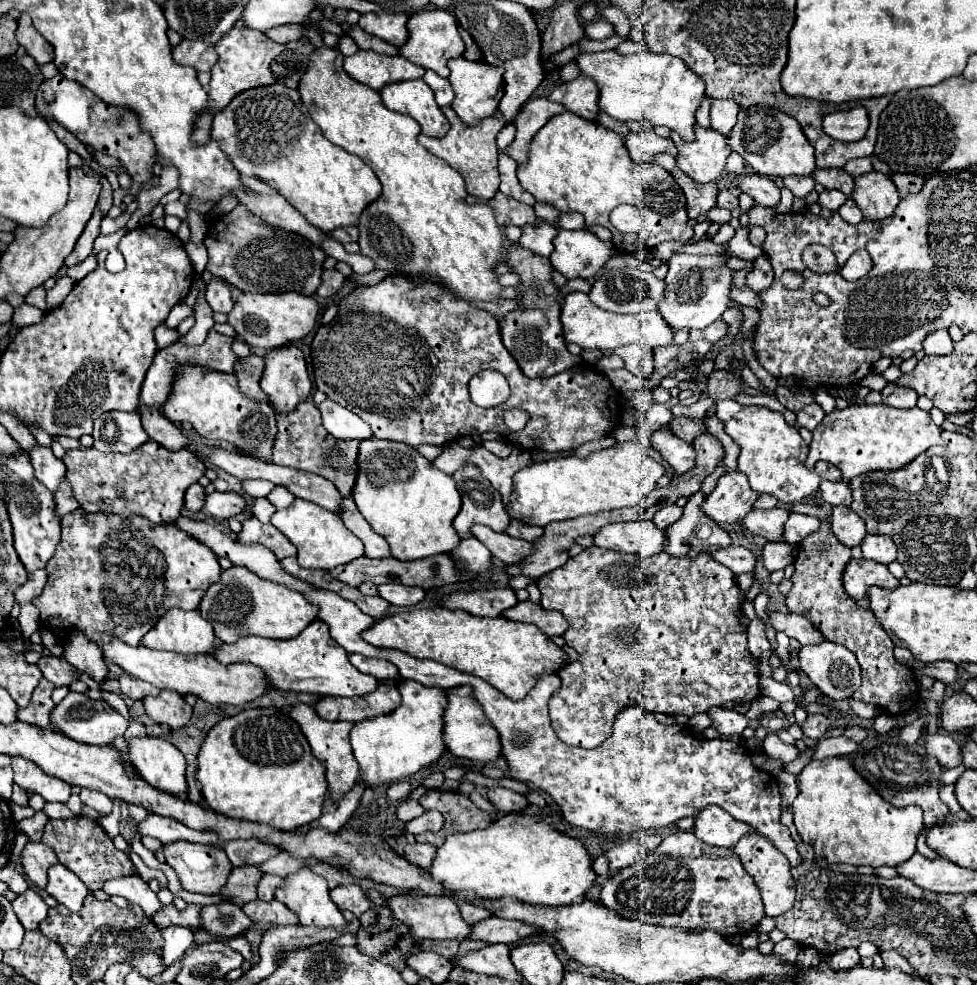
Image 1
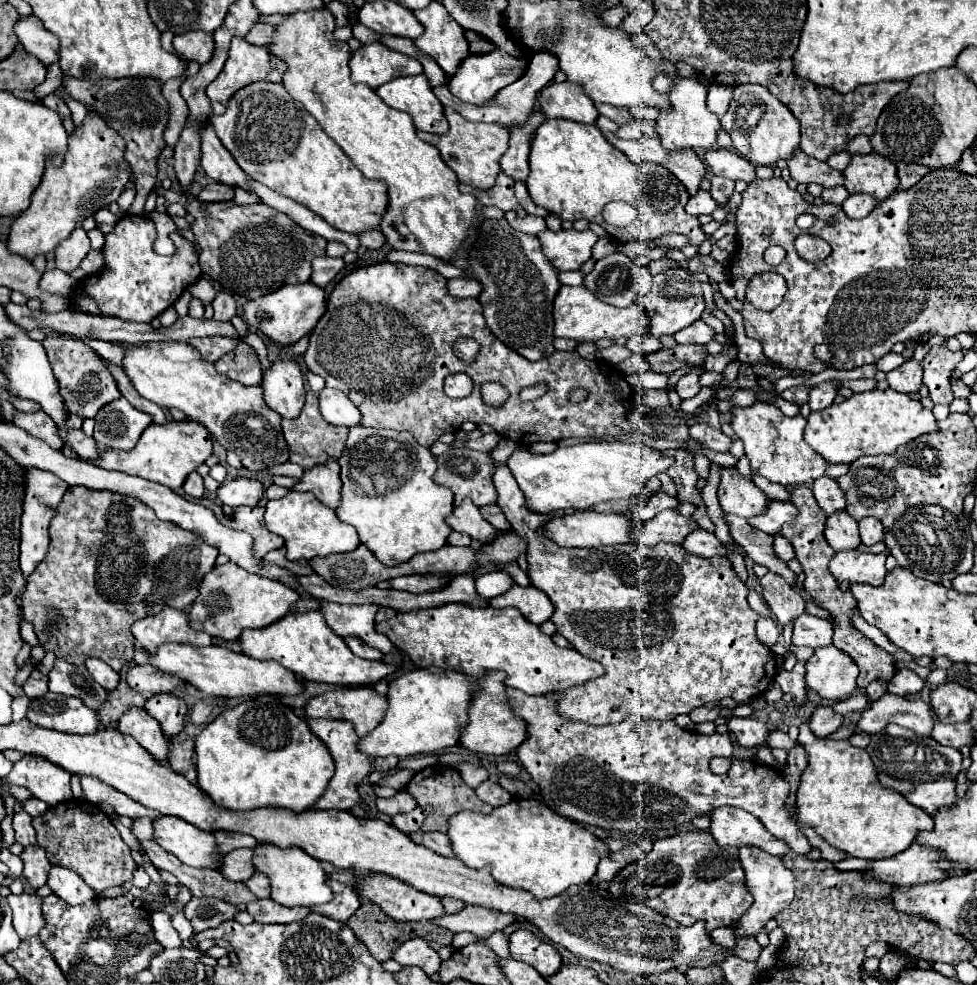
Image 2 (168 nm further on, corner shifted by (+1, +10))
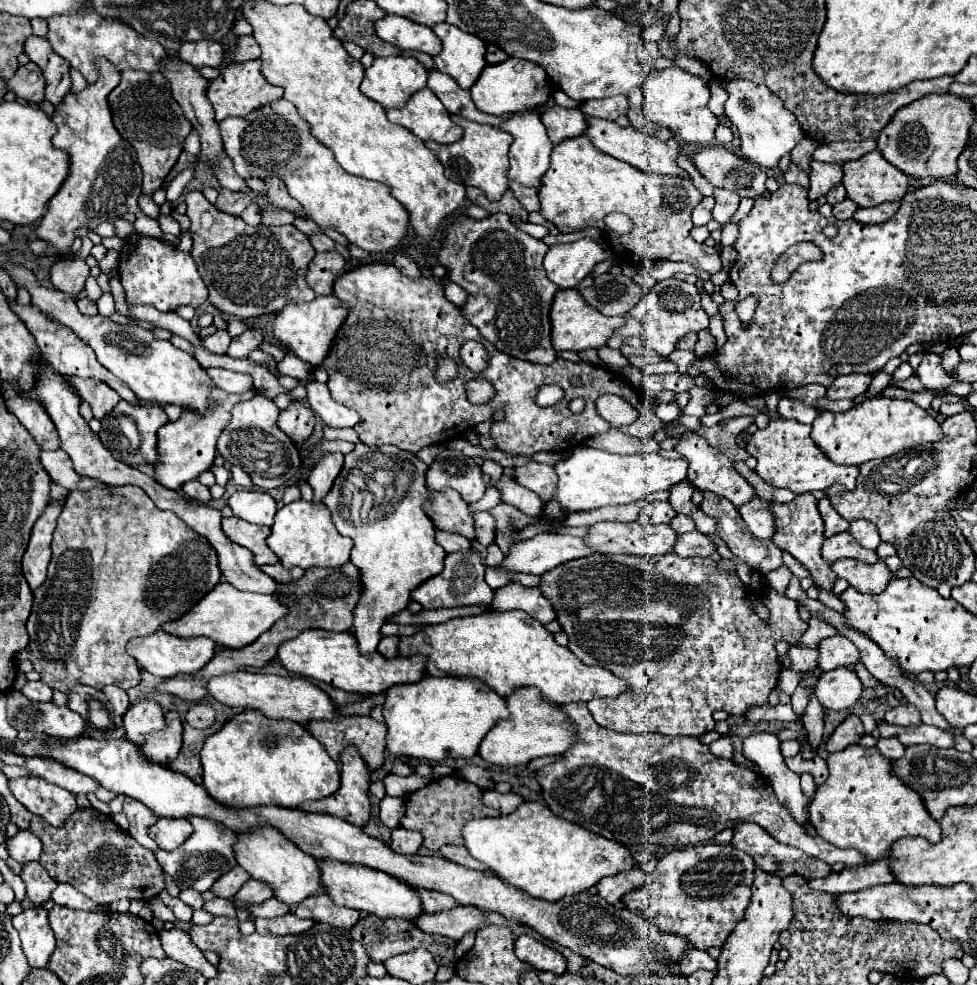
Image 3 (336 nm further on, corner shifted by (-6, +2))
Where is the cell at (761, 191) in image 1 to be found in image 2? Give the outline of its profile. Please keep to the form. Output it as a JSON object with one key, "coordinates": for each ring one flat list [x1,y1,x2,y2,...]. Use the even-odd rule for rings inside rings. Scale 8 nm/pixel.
{"coordinates":[[711,149,707,155,705,155,705,163,709,165,709,171,713,175,721,175,721,177,727,177,727,179,733,179,733,181,755,181,757,175,755,175,755,167,743,159,741,155,729,151,729,149]]}

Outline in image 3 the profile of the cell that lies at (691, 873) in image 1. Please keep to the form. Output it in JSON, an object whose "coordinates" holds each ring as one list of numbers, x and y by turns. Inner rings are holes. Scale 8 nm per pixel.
{"coordinates":[[696,845,696,847,684,847,674,849,666,857,662,857,656,863,656,869,646,877,644,885,640,889,634,889,628,893,622,901,624,905,648,919,652,925,656,925,664,933,686,937,694,949,710,949,710,947,722,947,722,943,728,939,732,929,742,921,744,911,750,901,750,887,754,879,754,861,748,857,748,853,738,851,732,845]]}

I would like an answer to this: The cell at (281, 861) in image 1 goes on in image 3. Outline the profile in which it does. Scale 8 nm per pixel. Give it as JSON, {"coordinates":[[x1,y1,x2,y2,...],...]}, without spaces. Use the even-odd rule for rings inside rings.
{"coordinates":[[236,867,236,869,228,871,224,877,220,877,220,879,212,885,212,893,214,893,216,897,230,899,230,897,234,897,234,895,238,893,238,889,240,889,248,879,250,879,248,873,246,873,244,869,240,869,240,867]]}

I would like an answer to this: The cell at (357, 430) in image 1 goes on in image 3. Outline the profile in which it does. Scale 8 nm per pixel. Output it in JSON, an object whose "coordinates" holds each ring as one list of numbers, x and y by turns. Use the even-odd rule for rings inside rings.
{"coordinates":[[310,381,306,385,308,397,306,401,310,403,312,411,322,417,322,421,330,427,354,427,358,423,358,413,354,409,348,409,346,405,340,405,330,397,330,391,326,383]]}

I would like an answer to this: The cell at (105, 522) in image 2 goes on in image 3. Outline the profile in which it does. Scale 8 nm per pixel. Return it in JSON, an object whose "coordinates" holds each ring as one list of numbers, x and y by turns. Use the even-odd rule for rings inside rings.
{"coordinates":[[124,485,124,487,104,487,100,491,96,490,95,488,84,492,75,490,70,493,70,497,62,509,62,517,58,517,58,525,54,531,48,579,34,591,34,605,32,605,32,613,28,619,28,635,30,635,28,649,30,649,32,667,34,667,34,671,40,673,40,681,44,681,50,689,62,691,62,693,68,693,74,685,90,685,100,691,106,685,116,685,124,691,128,691,130,687,136,687,140,683,140,669,138,669,136,661,132,661,132,657,126,655,126,643,132,637,150,635,160,625,164,625,168,621,176,621,176,617,182,617,184,613,188,613,188,609,192,609,192,605,196,605,210,589,214,589,214,585,222,577,222,573,218,569,216,551,208,543,208,539,202,537,200,533,196,533,194,529,190,529,184,521,178,519,178,515,174,515,170,511,156,509,154,501,140,487]]}

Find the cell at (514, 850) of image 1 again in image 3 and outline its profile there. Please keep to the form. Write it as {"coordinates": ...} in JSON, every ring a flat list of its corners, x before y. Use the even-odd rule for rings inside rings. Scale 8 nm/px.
{"coordinates":[[524,801,510,815,472,819,464,825,462,835,470,855,488,865,502,881,546,901,582,893,602,877,618,875,636,865,632,853,622,843,566,821,542,803]]}

